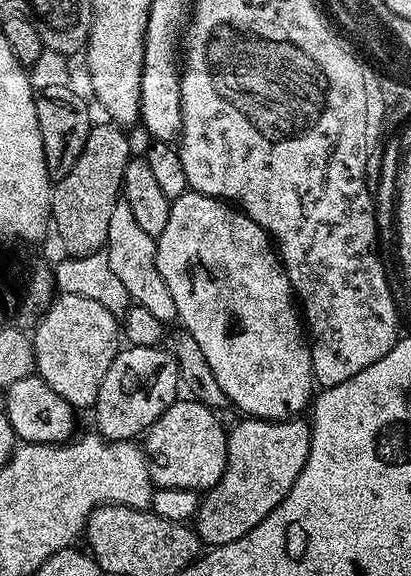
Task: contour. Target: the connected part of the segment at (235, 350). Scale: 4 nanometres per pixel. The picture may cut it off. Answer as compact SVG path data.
M187 191L170 203L168 223L156 240L156 267L172 291L181 328L200 343L200 351L204 351L204 359L208 359L208 367L212 367L212 375L216 375L216 383L228 395L230 405L246 417L263 417L265 421L289 421L305 409L307 412L316 393L308 337L270 234L230 202Z

